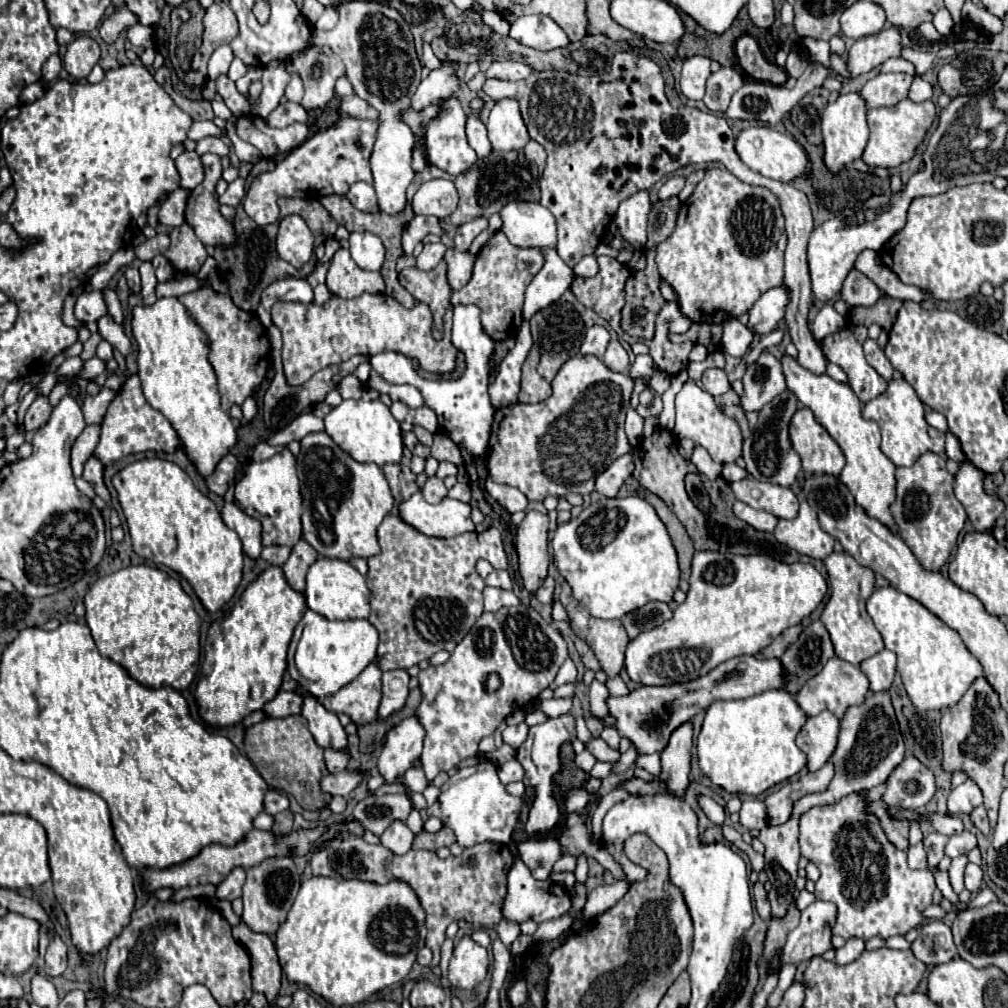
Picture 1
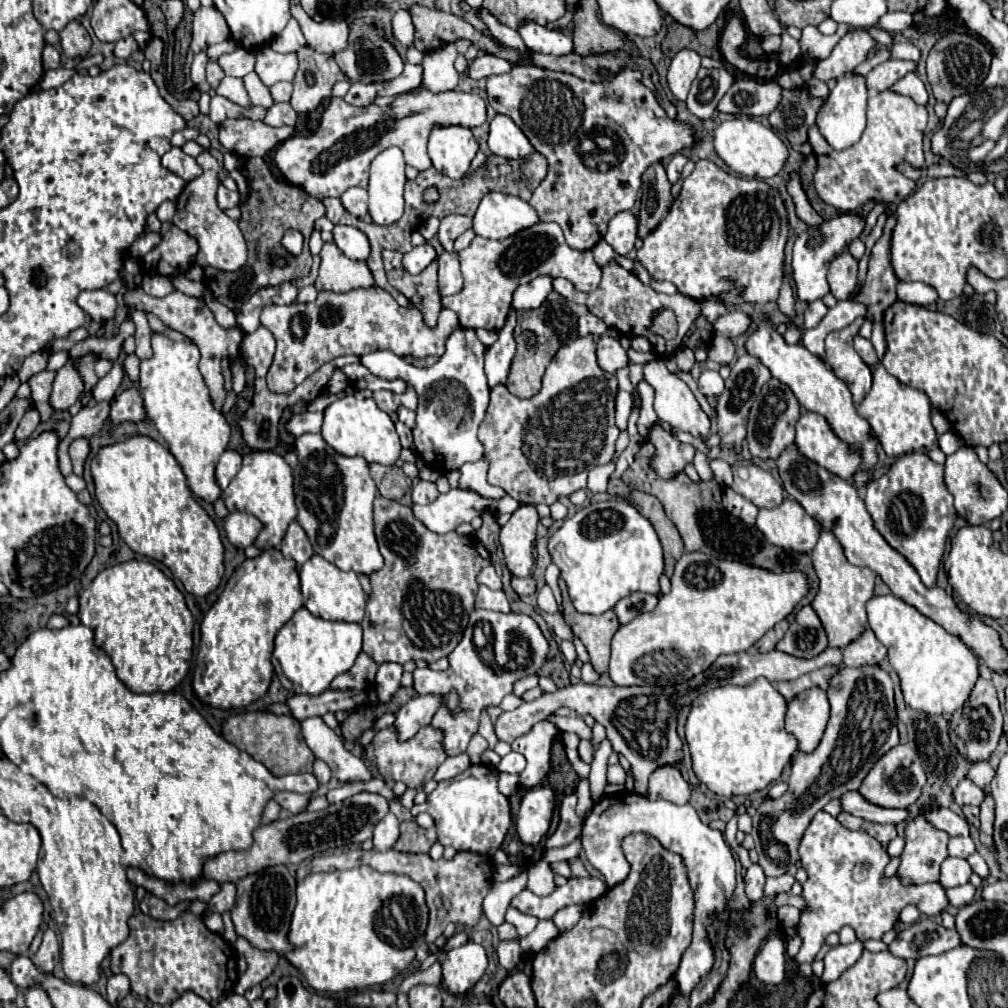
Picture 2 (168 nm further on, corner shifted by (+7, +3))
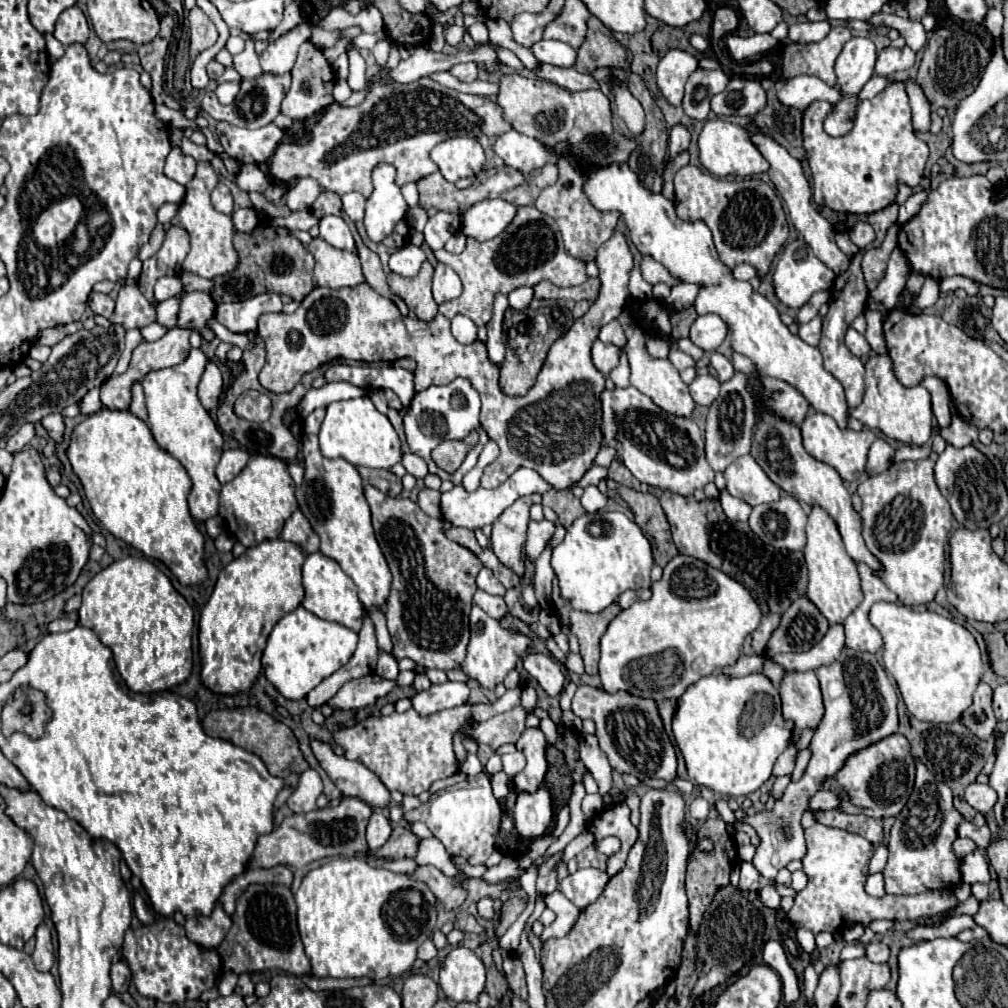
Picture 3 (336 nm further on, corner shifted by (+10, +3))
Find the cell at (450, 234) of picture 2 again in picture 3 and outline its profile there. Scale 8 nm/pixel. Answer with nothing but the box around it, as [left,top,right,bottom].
[423,212,461,250]

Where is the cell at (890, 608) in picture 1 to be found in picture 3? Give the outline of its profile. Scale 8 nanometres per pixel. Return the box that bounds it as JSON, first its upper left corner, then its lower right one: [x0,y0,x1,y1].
[869,602,983,724]

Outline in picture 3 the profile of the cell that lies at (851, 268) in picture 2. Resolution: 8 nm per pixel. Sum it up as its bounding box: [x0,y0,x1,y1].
[751,132,851,276]

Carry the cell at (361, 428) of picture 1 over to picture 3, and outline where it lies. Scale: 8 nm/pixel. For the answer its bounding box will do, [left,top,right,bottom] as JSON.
[319,396,401,468]

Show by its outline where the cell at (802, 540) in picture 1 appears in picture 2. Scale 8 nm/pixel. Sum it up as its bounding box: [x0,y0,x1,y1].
[756,498,820,554]

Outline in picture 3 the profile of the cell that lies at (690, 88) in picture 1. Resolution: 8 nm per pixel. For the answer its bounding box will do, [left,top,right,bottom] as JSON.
[657,50,697,106]

